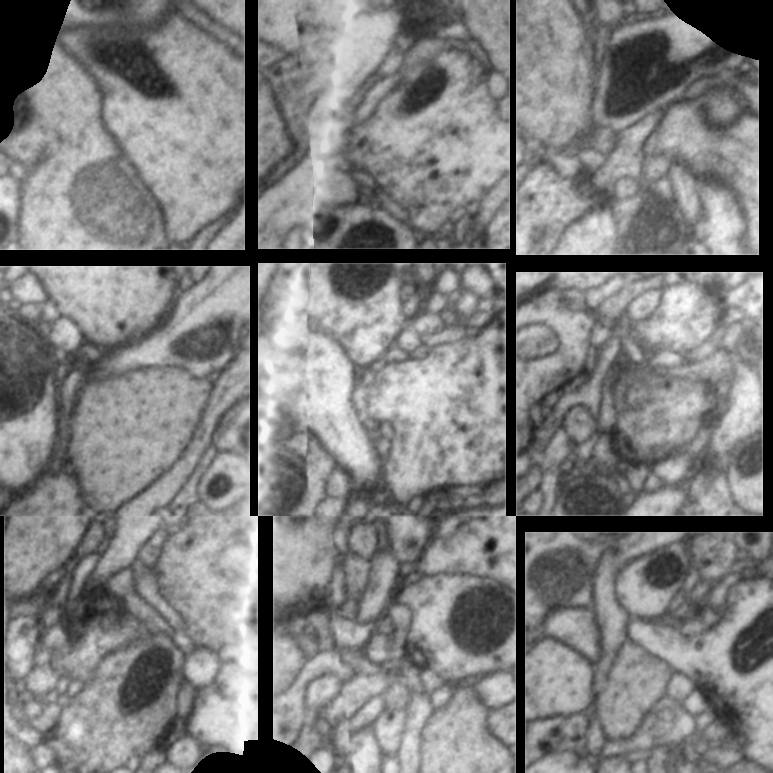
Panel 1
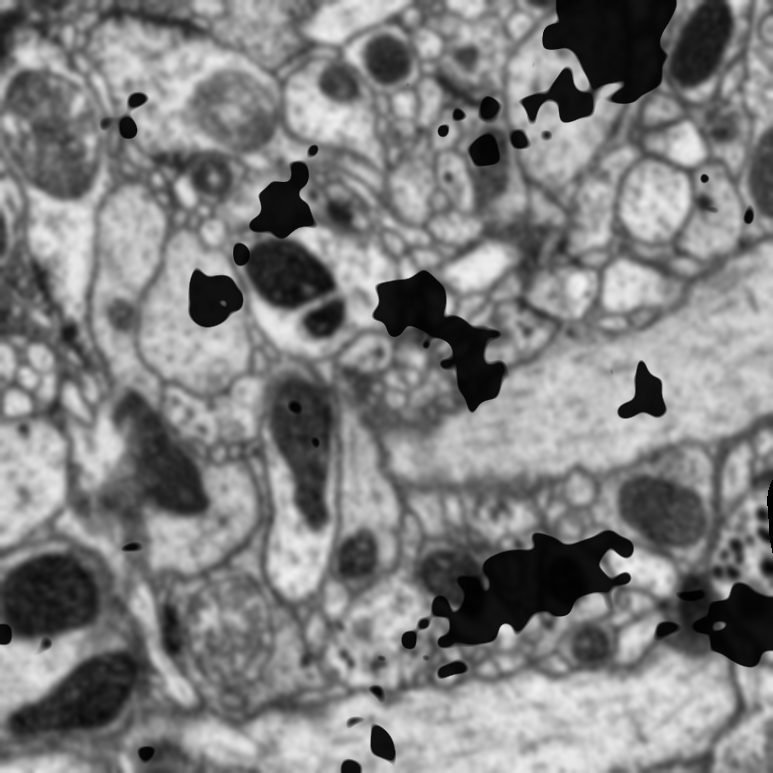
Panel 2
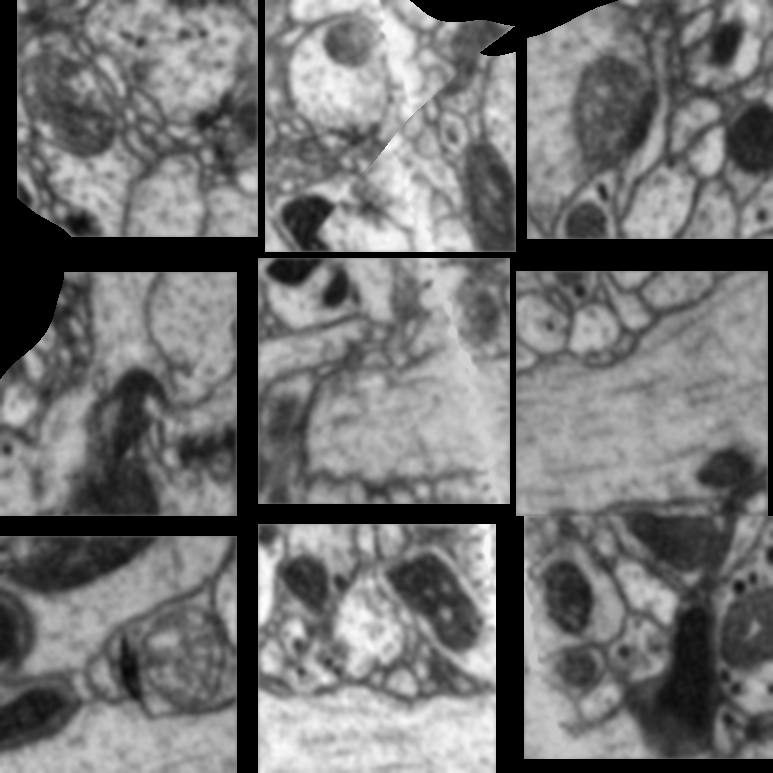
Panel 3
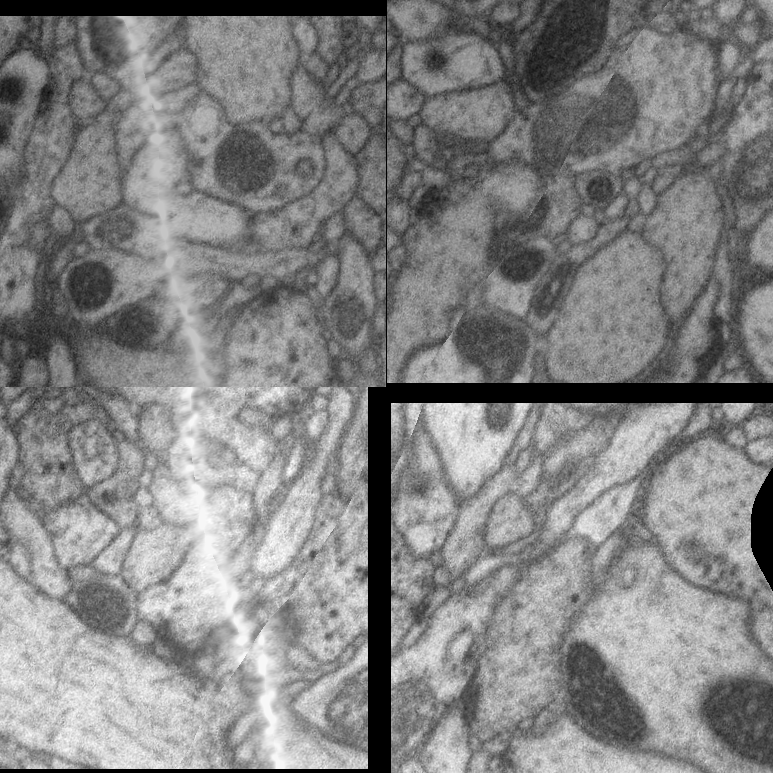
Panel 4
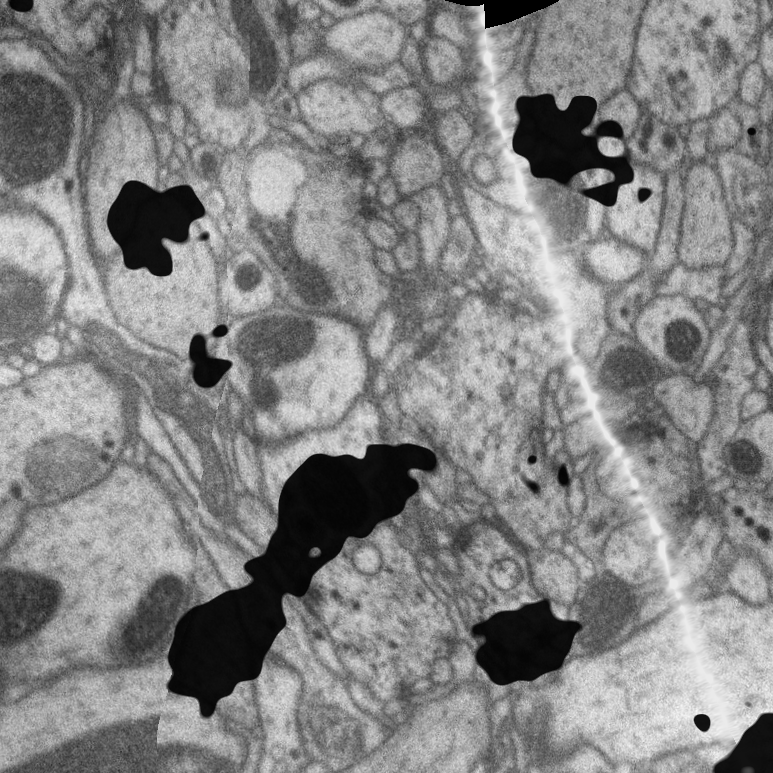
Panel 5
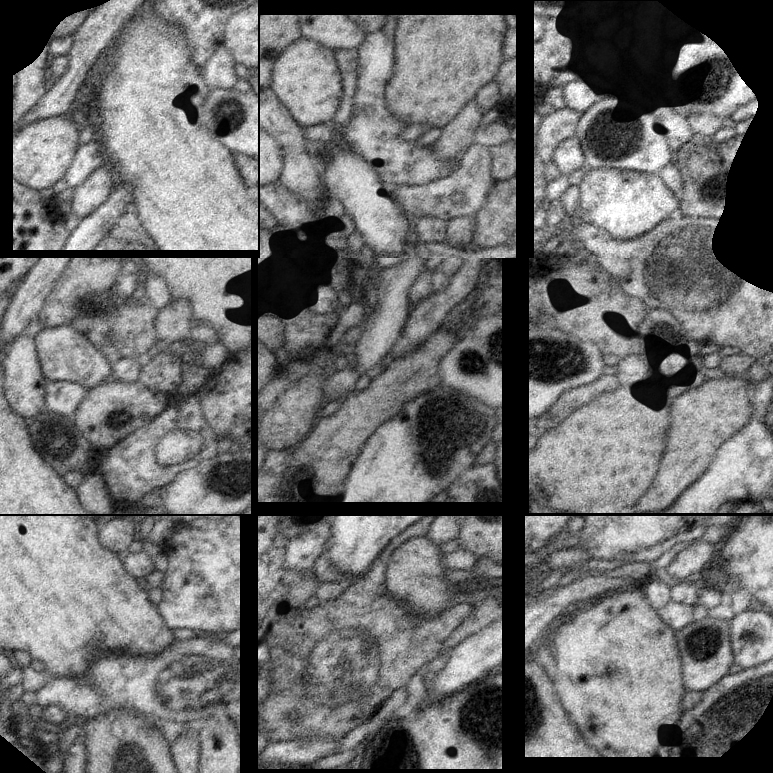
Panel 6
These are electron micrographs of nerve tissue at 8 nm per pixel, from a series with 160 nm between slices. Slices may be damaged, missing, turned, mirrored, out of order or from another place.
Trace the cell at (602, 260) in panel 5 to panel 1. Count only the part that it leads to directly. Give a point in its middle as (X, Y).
(578, 629)

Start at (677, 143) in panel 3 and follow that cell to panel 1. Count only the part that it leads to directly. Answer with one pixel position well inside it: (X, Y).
(511, 723)

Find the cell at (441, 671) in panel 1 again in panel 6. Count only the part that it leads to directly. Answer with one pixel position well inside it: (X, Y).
(372, 132)

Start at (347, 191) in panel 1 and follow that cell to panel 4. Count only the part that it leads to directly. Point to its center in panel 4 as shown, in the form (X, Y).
(510, 520)

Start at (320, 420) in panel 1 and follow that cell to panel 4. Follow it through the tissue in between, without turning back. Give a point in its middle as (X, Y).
(472, 372)

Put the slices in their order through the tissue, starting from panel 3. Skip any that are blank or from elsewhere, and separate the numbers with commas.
3, 2, 6, 4, 5, 1

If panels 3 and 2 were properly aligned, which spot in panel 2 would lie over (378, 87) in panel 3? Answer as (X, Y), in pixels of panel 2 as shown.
(363, 130)

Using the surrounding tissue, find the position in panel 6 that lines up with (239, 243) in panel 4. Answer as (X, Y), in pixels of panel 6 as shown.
(350, 194)

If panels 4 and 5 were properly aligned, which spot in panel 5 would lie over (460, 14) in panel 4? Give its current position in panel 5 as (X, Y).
(356, 20)

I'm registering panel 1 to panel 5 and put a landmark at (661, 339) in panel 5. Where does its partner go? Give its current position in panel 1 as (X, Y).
(640, 557)

